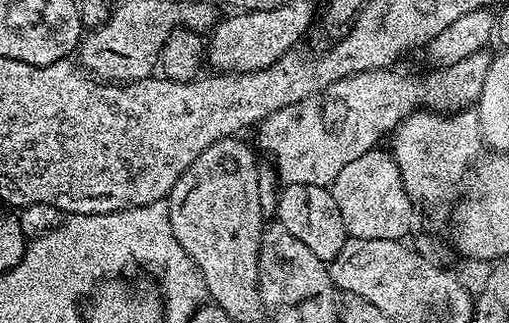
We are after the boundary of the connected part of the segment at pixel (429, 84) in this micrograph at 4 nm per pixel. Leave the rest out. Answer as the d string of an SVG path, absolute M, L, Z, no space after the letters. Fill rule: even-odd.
M480 51L447 68L432 68L431 73L425 74L424 77L406 77L403 73L394 73L396 70L390 67L365 70L347 78L337 79L319 94L269 113L257 129L260 145L258 148L263 148L271 156L271 161L275 164L274 172L283 185L305 183L330 187L346 165L376 148L382 142L379 140L382 139L383 133L385 137L385 134L393 131L411 113L430 111L448 114L474 106L481 95L488 64L488 54Z

